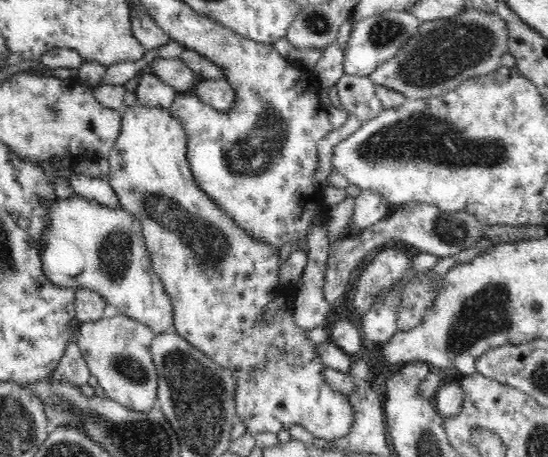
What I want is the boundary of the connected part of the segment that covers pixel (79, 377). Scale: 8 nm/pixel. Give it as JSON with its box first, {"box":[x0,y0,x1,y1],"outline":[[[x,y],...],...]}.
{"box":[48,319,91,386],"outline":[[[78,319],[72,321],[72,325],[70,325],[70,339],[68,339],[66,351],[64,351],[64,355],[56,369],[48,375],[51,381],[65,381],[78,386],[87,383],[91,373],[81,354],[81,350],[78,349],[77,341],[80,326],[81,322]]]}

